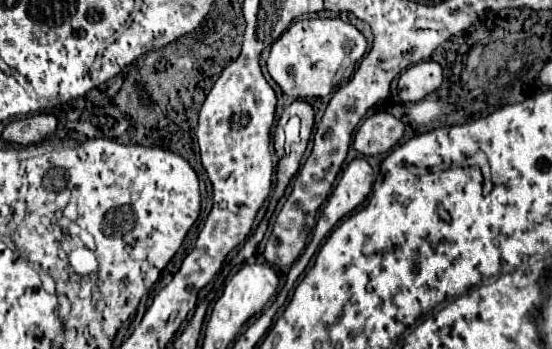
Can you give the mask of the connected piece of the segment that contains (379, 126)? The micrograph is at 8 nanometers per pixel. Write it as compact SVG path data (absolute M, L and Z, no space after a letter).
M387 112L371 114L357 130L353 146L363 156L383 154L389 152L401 140L403 130L405 130L403 122L397 120L393 114Z

